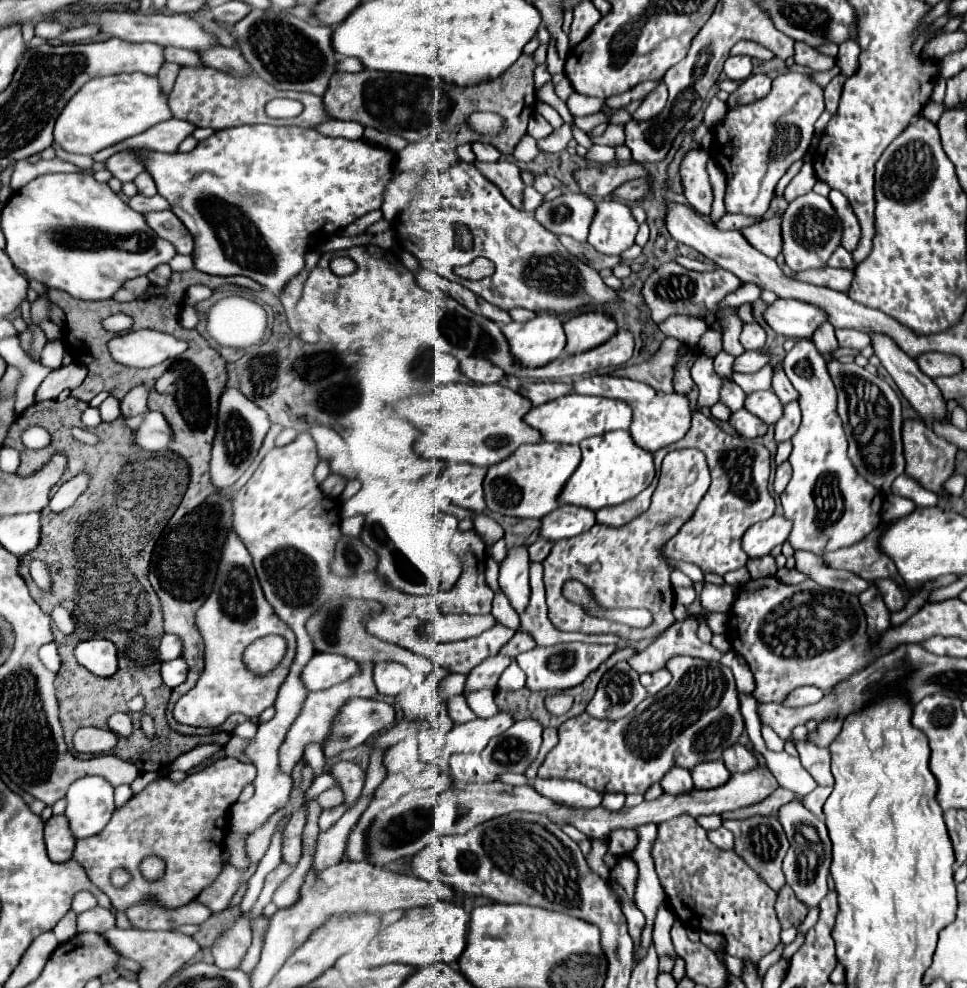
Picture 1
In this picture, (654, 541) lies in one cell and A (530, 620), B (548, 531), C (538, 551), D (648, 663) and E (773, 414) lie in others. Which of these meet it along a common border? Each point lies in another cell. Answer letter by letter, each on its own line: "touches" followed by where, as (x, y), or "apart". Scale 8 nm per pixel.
A: touches (568, 630)
B: touches (574, 536)
C: touches (549, 553)
D: touches (663, 631)
E: apart

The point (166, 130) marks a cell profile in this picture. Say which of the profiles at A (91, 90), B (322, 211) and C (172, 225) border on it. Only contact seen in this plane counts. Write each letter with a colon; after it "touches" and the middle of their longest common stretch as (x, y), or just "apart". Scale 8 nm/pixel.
A: touches (133, 135)
B: touches (164, 152)
C: apart

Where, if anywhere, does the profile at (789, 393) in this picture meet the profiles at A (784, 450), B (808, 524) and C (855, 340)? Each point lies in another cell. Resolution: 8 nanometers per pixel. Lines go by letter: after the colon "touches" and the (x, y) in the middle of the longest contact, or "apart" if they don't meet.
A: apart
B: touches (790, 381)
C: apart

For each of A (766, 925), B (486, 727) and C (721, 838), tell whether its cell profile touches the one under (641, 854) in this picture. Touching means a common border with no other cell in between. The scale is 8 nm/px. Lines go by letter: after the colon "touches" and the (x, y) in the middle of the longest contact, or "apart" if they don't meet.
A: touches (654, 864)
B: apart
C: apart

